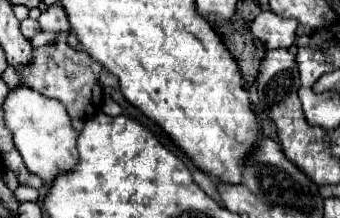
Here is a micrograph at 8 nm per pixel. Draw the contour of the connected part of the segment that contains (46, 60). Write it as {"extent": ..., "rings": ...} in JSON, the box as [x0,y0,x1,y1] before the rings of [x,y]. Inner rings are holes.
{"extent":[16,33,102,119],"rings":[[[60,33],[56,45],[52,47],[36,47],[34,49],[34,57],[32,63],[18,69],[16,73],[24,79],[24,83],[42,93],[44,97],[50,99],[58,99],[60,103],[64,103],[68,115],[80,117],[80,119],[90,119],[92,115],[96,115],[96,111],[102,105],[102,89],[98,85],[98,75],[102,71],[102,65],[92,59],[86,51],[74,51],[66,39],[70,33]]]}

